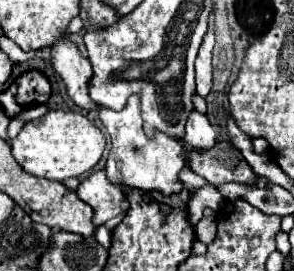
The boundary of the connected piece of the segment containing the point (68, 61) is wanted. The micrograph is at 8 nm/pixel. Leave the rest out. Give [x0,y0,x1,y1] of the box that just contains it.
[49,36,101,110]

